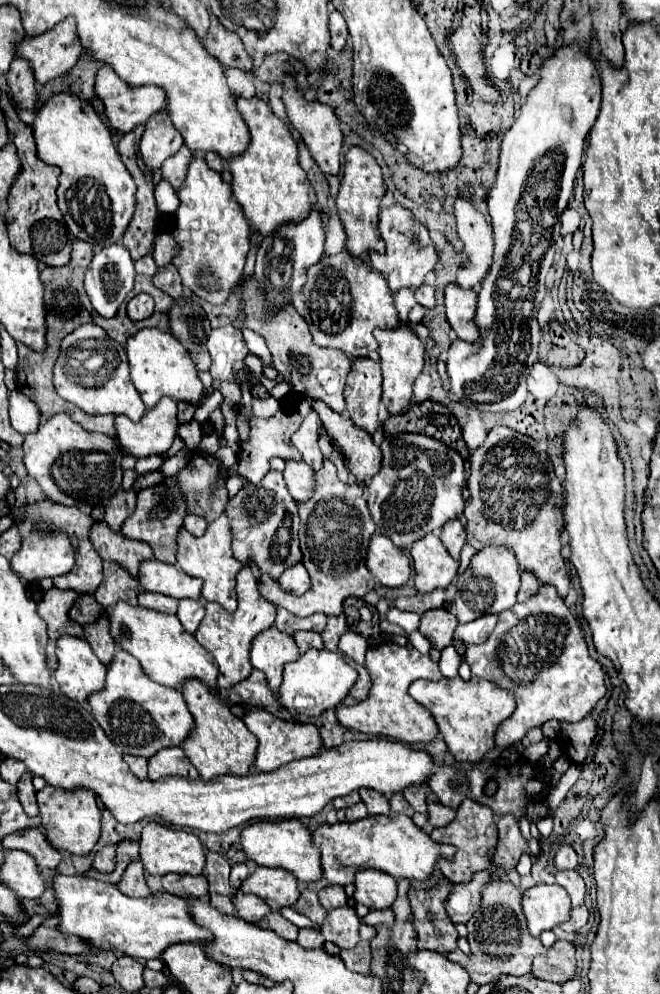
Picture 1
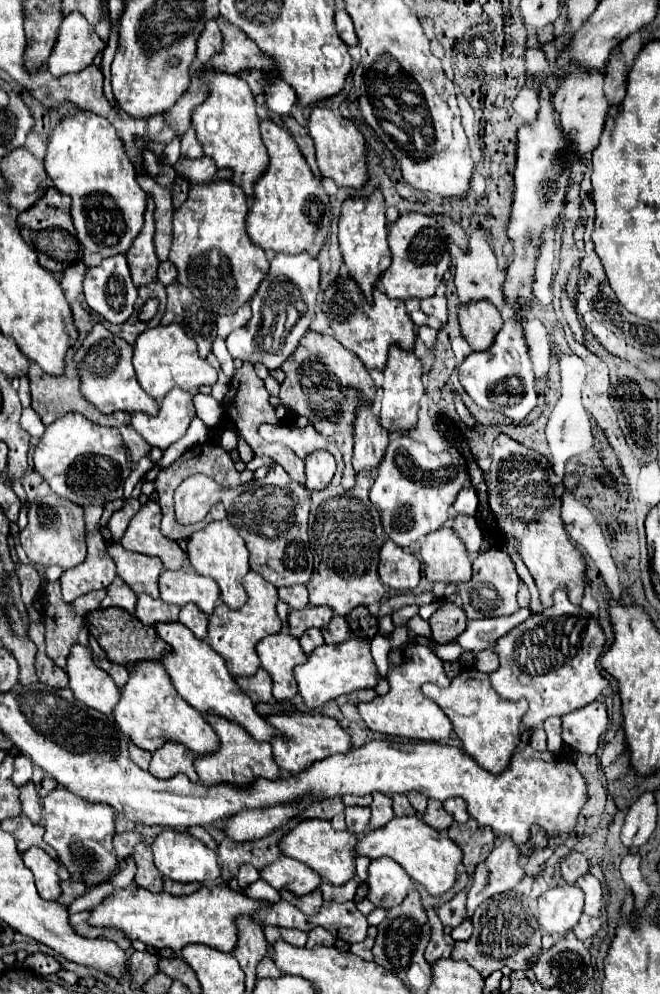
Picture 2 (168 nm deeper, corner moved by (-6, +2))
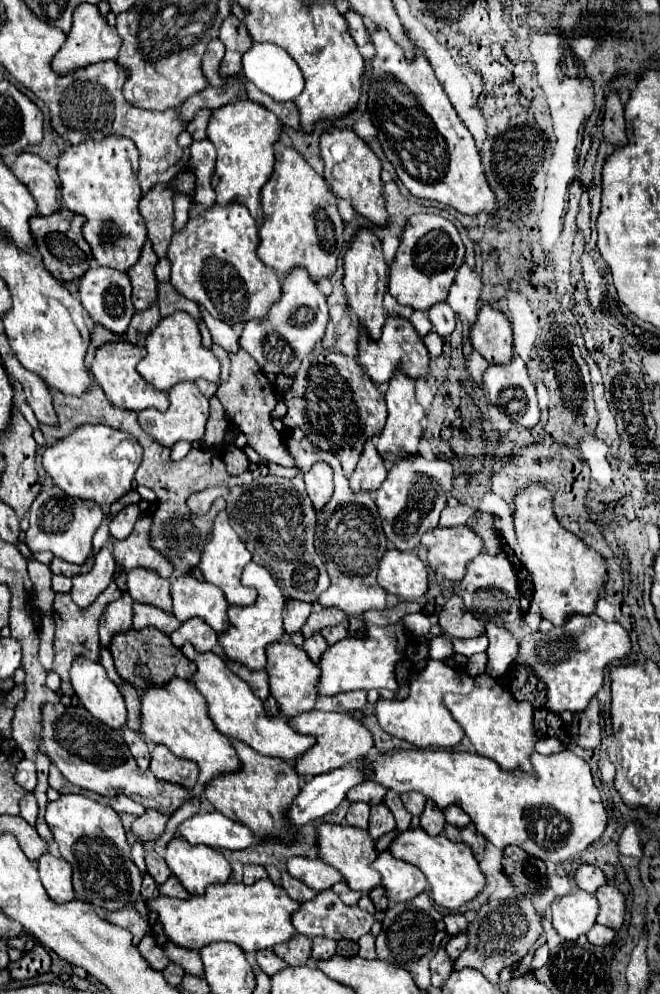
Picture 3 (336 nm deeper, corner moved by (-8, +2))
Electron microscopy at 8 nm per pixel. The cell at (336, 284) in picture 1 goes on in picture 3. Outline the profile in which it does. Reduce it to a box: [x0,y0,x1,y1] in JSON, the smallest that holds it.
[358,318,430,384]

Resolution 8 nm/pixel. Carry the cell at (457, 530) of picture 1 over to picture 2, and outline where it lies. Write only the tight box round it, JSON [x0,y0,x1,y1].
[454,516,482,554]

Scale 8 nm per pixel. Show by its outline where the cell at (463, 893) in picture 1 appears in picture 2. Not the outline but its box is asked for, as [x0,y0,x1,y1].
[436,890,468,928]

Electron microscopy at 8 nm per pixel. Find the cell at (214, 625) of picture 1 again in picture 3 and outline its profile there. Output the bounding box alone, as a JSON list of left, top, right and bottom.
[218,562,284,670]

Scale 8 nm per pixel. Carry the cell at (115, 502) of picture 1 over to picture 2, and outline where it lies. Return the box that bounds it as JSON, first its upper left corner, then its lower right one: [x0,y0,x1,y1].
[108,498,140,540]

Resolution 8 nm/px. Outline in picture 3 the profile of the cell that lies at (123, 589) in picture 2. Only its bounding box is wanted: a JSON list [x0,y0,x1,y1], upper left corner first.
[100,592,134,648]

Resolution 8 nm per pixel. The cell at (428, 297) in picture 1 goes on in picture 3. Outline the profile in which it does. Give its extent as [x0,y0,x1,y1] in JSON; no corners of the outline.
[428,302,456,338]

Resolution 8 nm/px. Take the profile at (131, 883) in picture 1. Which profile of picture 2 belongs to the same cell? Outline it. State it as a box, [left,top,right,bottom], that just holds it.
[134,852,162,892]

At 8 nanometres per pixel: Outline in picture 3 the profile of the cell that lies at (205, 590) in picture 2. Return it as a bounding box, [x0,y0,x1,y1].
[172,576,228,634]

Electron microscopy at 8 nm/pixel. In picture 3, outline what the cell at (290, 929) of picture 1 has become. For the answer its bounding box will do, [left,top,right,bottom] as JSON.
[274,934,312,966]

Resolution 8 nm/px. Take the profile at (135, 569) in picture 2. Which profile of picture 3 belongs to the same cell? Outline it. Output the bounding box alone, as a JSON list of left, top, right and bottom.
[128,570,172,612]

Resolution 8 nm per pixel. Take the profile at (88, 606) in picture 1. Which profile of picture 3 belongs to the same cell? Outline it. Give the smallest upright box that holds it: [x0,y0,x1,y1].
[110,628,196,690]

